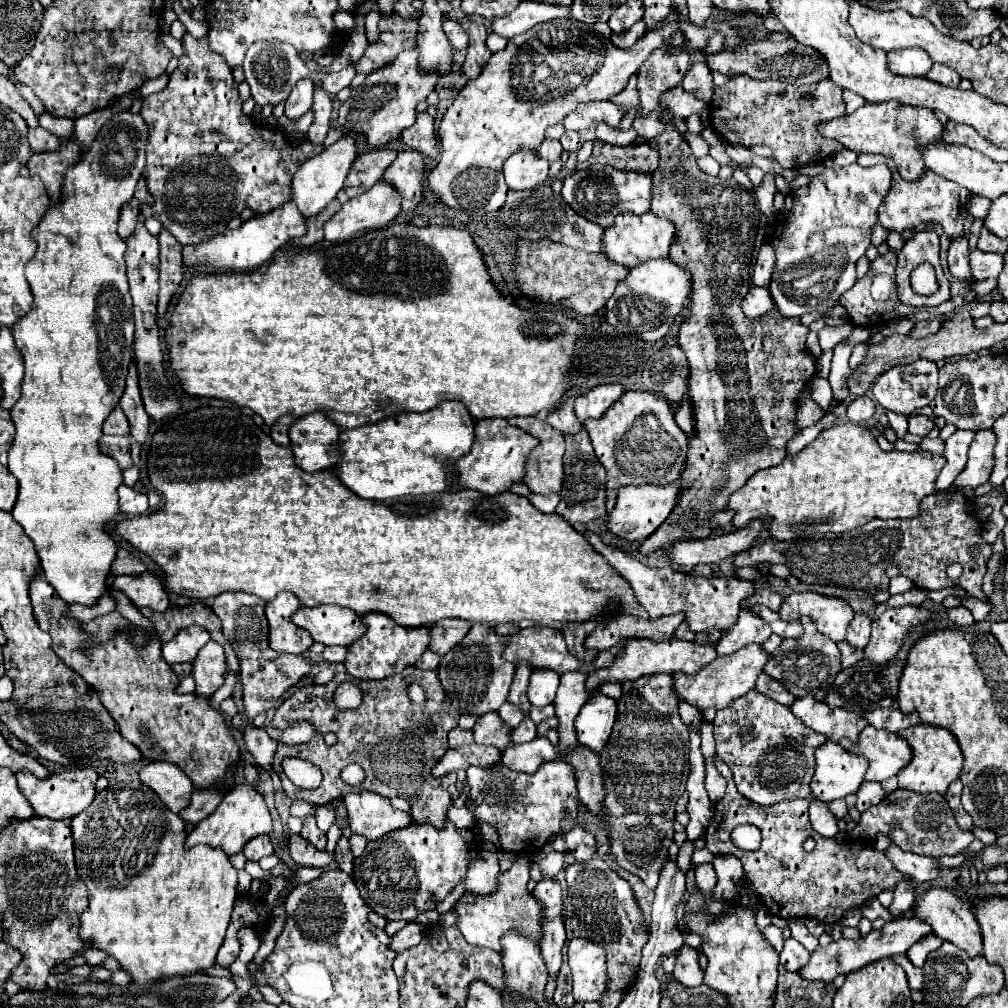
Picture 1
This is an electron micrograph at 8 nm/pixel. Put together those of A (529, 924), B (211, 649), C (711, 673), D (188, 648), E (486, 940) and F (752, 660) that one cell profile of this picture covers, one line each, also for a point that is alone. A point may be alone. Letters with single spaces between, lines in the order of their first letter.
A E
B
C F
D

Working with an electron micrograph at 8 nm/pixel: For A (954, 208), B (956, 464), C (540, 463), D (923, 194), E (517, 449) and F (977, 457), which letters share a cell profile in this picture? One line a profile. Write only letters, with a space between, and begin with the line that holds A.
A D
B
C
E
F

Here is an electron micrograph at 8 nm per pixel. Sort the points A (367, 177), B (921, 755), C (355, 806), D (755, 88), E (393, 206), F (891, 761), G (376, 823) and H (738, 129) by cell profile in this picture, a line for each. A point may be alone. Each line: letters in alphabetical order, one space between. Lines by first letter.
A
B
C G
D H
E
F

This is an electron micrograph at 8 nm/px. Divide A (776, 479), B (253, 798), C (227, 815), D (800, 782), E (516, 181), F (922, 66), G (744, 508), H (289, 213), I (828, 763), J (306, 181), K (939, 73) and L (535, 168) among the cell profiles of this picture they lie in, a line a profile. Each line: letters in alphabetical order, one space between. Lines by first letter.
A G
B C
D
E L
F
H
I
J
K

